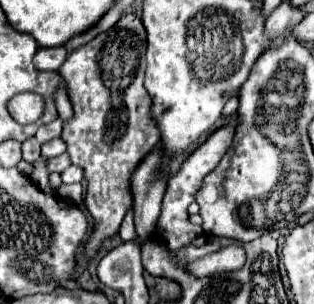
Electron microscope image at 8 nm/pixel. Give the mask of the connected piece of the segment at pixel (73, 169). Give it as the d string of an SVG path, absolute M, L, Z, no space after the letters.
M68 166L64 172L62 172L62 182L64 184L76 184L76 182L82 182L82 170L78 166Z

